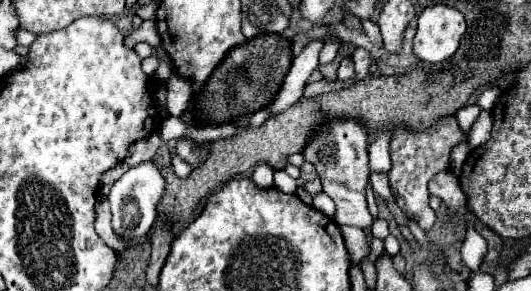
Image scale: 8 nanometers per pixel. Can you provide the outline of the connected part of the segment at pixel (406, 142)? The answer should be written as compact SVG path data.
M455 116L441 118L437 124L423 132L407 132L403 128L395 128L391 138L391 172L389 172L389 184L391 192L397 200L397 206L405 212L407 218L417 222L417 226L427 232L436 221L435 211L429 208L429 192L427 182L441 170L449 168L451 152L455 146L465 142L465 134L457 122Z

